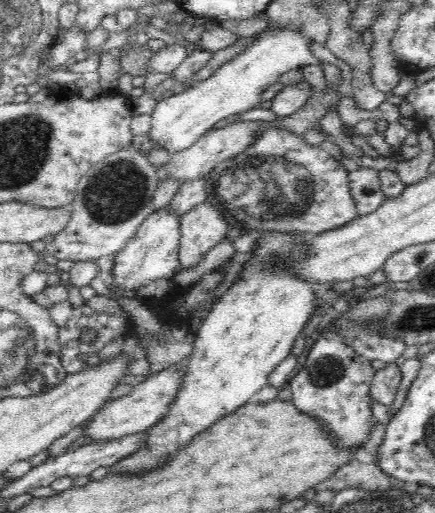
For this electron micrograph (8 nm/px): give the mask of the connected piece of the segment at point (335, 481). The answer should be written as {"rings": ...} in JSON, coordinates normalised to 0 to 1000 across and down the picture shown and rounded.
{"rings":[[[816,893],[789,904],[779,916],[770,916],[768,924],[724,949],[724,955],[729,961],[747,955],[777,961],[793,951],[864,959],[897,953],[931,955],[943,949],[885,924],[862,903],[830,903]]]}

